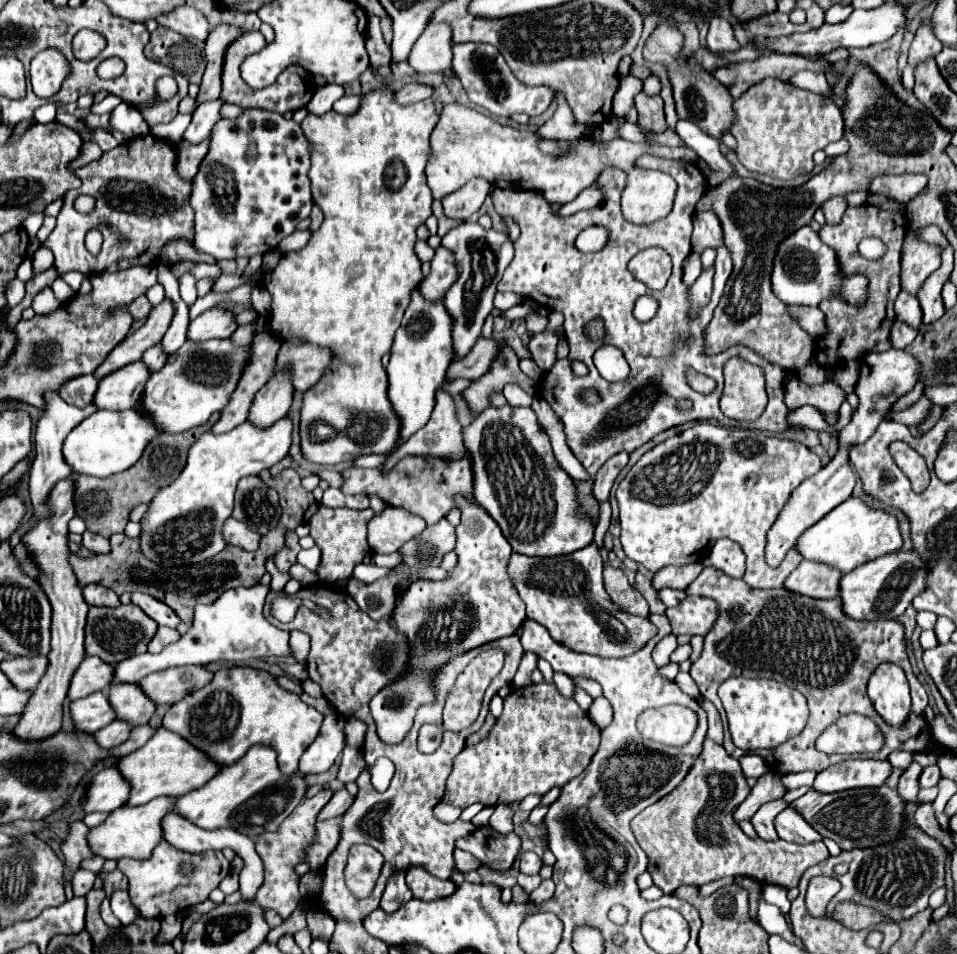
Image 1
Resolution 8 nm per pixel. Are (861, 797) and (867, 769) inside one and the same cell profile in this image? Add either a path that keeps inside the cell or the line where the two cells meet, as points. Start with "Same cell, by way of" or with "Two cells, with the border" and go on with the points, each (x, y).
Two cells, with the border (813, 788), (823, 793), (834, 793), (856, 788), (879, 788), (880, 786), (886, 785)

